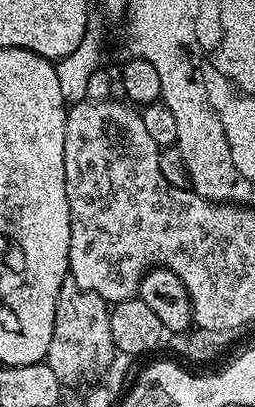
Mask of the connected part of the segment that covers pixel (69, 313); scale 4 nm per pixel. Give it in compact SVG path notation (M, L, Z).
M67 280L60 286L60 298L56 304L56 322L52 326L52 342L48 342L48 354L45 363L61 380L70 386L83 376L90 380L101 377L110 368L116 349L112 342L110 325L111 305L100 294L80 290L76 282Z

